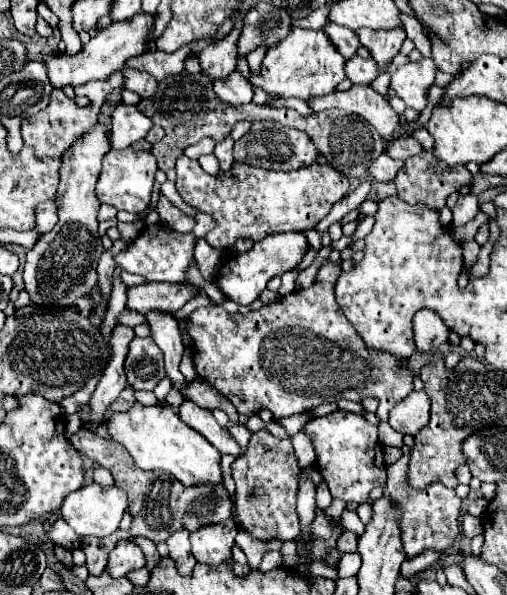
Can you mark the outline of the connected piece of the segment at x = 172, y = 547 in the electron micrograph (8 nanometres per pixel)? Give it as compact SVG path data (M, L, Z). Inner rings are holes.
M179 529L177 533L173 533L167 539L169 545L169 557L175 559L179 573L183 575L191 575L193 567L195 567L195 557L191 555L191 545L189 545L189 533L185 529Z

